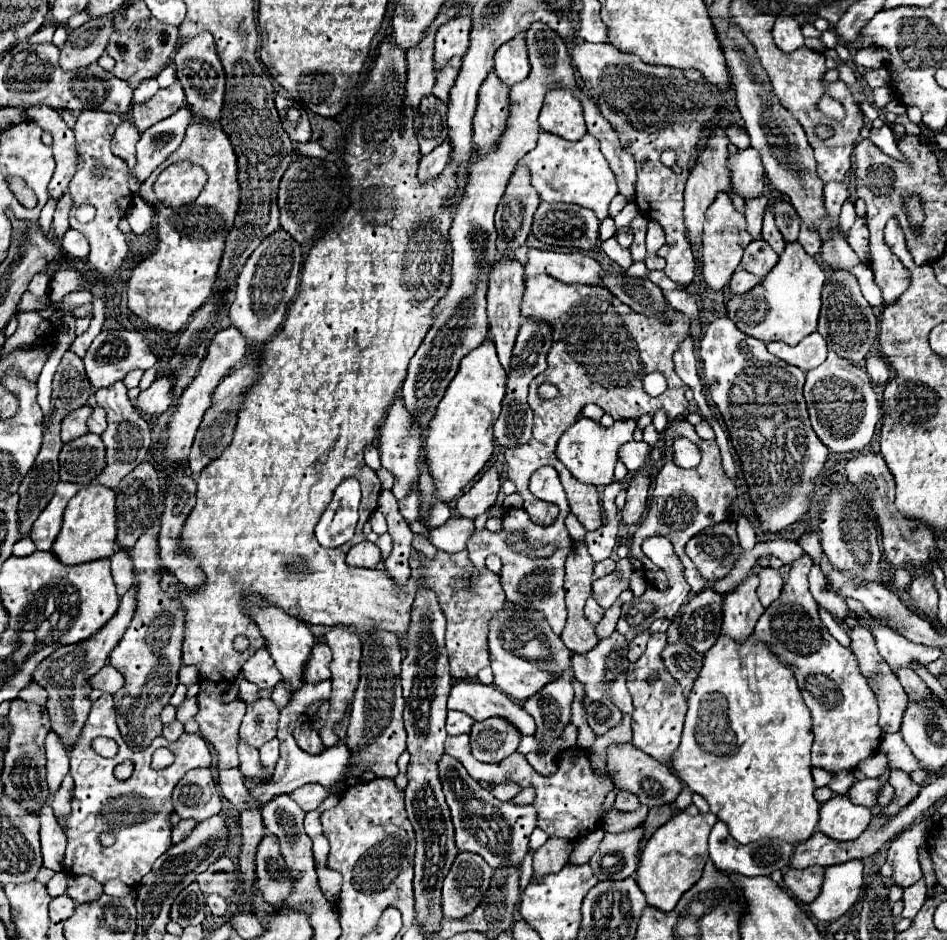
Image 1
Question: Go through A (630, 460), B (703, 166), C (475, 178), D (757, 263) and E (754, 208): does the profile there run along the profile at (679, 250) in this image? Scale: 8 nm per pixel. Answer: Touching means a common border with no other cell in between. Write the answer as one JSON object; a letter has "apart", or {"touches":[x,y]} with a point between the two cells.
{"A":"apart","B":{"touches":[683,204]},"C":{"touches":[572,63]},"D":"apart","E":"apart"}

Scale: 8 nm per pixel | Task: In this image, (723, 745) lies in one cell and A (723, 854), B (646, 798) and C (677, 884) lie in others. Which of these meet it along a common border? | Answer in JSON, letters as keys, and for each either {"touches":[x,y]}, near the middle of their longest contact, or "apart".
{"A":{"touches":[752,841]},"B":{"touches":[675,773]},"C":{"touches":[714,813]}}

